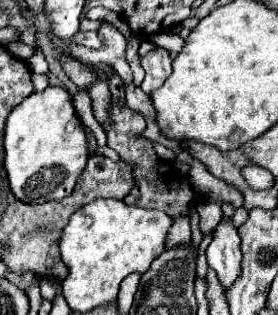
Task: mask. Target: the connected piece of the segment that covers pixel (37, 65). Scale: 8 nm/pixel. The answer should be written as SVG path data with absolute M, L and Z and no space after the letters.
M36 47L35 54L27 59L27 63L31 71L34 73L47 74L47 72L49 71L48 63L42 50L39 47Z

